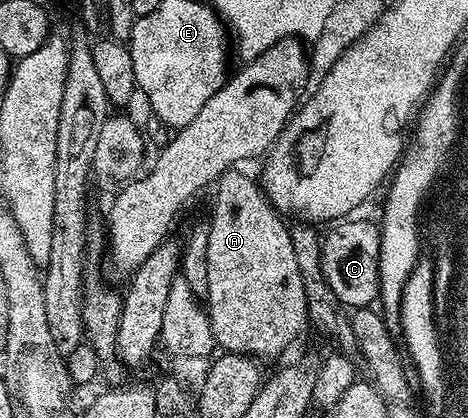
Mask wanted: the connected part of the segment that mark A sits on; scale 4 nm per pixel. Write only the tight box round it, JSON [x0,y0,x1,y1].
[207,169,310,360]

